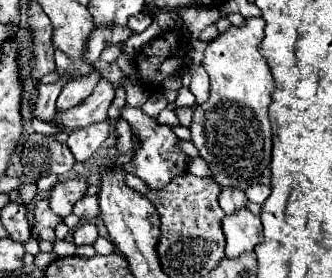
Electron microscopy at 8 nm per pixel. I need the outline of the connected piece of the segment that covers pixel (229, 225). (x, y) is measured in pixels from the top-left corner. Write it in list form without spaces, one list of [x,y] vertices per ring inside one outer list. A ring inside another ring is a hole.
[[[239,208],[233,214],[227,214],[221,222],[221,228],[227,238],[225,254],[229,258],[237,258],[239,254],[253,250],[263,238],[261,220],[249,208]]]

